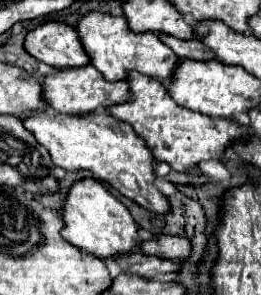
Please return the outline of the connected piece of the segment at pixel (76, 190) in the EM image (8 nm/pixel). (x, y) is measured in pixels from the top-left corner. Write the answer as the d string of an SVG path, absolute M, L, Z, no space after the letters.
M91 177L79 179L69 187L69 193L61 207L61 217L65 223L61 229L61 237L69 239L69 243L81 247L83 251L89 251L91 255L101 255L101 259L133 251L137 243L141 243L141 239L137 237L137 225L129 209Z

